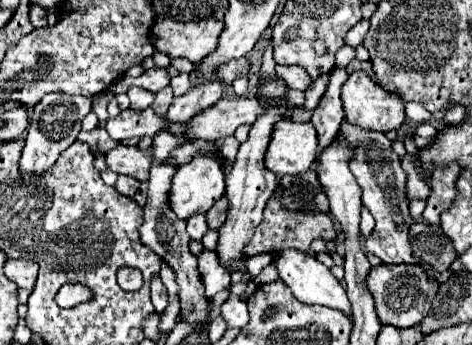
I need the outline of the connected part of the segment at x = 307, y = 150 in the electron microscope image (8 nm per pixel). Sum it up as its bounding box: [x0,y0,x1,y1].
[265,120,317,176]

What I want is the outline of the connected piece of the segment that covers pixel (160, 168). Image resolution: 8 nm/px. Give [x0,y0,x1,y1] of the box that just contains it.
[141,130,207,328]

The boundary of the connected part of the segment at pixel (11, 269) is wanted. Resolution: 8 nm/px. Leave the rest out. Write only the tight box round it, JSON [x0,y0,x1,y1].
[3,260,37,304]

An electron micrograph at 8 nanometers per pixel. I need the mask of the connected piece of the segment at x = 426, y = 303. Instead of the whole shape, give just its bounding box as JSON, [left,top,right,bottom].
[367,264,439,328]

